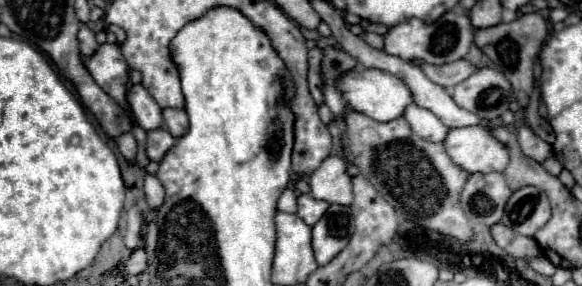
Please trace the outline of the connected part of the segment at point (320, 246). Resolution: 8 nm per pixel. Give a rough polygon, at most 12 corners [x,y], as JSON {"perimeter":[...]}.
{"perimeter":[[330,205],[312,227],[318,265],[348,245],[350,207]]}

